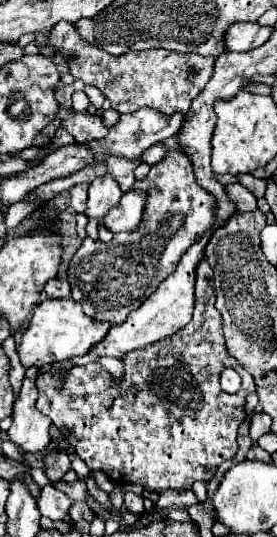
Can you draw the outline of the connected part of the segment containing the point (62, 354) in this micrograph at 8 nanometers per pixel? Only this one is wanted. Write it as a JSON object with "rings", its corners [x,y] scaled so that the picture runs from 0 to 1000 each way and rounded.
{"rings":[[[159,557],[130,568],[116,587],[116,605],[87,616],[65,661],[87,683],[152,683],[188,672],[238,672],[260,661],[310,661],[318,650],[375,631],[397,613],[397,601],[354,601],[354,594],[318,590],[296,579],[289,564],[260,557]]]}

